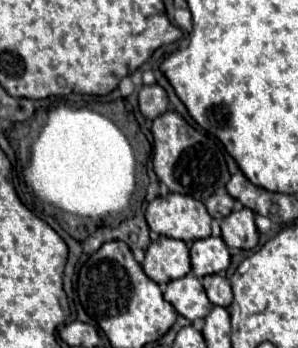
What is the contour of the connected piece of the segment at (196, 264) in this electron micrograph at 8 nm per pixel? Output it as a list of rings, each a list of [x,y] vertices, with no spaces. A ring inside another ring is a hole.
[[[222,237],[196,239],[190,247],[192,271],[202,279],[204,275],[226,271],[230,265],[230,253]]]

